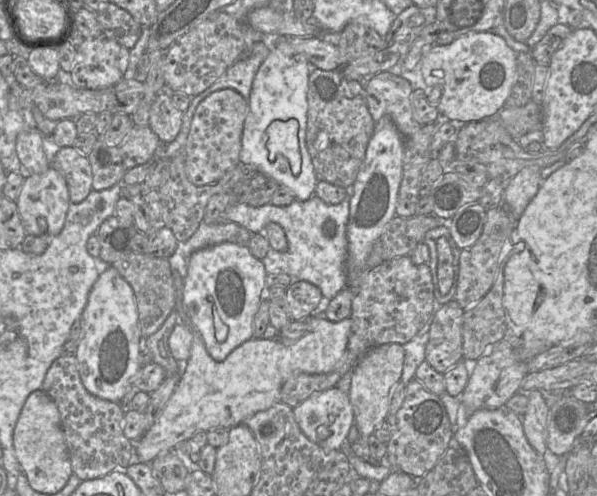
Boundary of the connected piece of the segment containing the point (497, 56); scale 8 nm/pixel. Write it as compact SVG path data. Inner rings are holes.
M490 31L469 32L448 45L434 44L424 53L420 70L427 87L441 86L437 106L440 116L450 122L478 122L494 116L509 97L516 80L517 53L505 40Z

